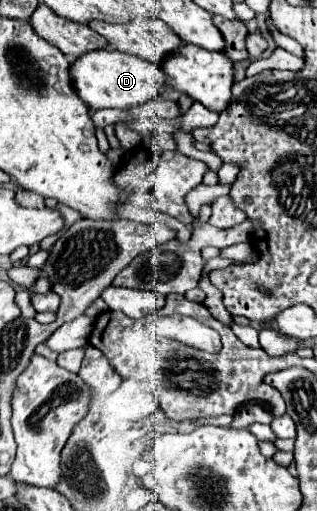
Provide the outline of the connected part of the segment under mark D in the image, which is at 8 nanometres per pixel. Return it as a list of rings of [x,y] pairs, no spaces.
[[[113,49],[85,53],[79,61],[71,65],[69,75],[77,95],[91,109],[131,109],[151,101],[167,89],[161,67],[135,55],[125,55]]]

